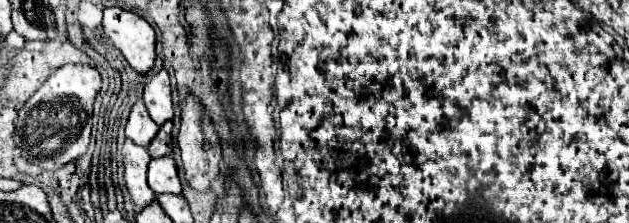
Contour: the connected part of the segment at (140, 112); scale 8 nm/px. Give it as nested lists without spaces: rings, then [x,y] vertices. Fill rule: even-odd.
[[[139,99],[133,109],[131,109],[131,115],[129,115],[129,121],[127,121],[127,127],[125,127],[125,135],[137,143],[137,145],[149,145],[149,141],[157,135],[159,127],[153,125],[153,119],[149,117],[143,101]]]

